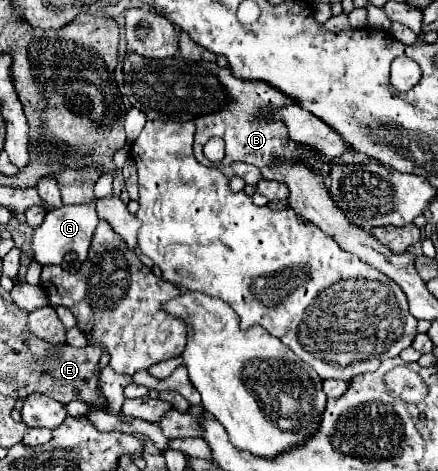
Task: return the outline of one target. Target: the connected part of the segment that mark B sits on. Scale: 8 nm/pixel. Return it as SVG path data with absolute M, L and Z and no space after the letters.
M215 63L207 65L209 71L213 71L221 83L225 85L227 93L229 93L229 103L223 111L219 113L213 113L213 115L203 115L199 119L195 119L197 123L197 133L195 133L195 157L199 163L207 165L207 167L215 167L215 163L211 163L205 155L203 155L203 145L211 139L211 137L221 137L225 139L227 143L227 149L225 149L225 159L221 161L221 165L233 165L233 163L253 163L257 167L265 167L271 163L271 159L277 159L277 157L289 157L289 159L303 159L307 161L317 173L321 173L323 177L329 177L329 163L333 161L323 161L321 155L313 153L311 149L307 147L301 147L301 145L293 145L293 141L287 137L287 129L281 121L271 121L271 119L253 119L253 115L259 111L259 109L277 109L277 107L283 107L283 105L289 105L293 103L289 97L277 93L277 89L273 89L271 85L267 83L261 83L261 81L243 81L243 79L237 79L231 75L229 69L219 69Z

